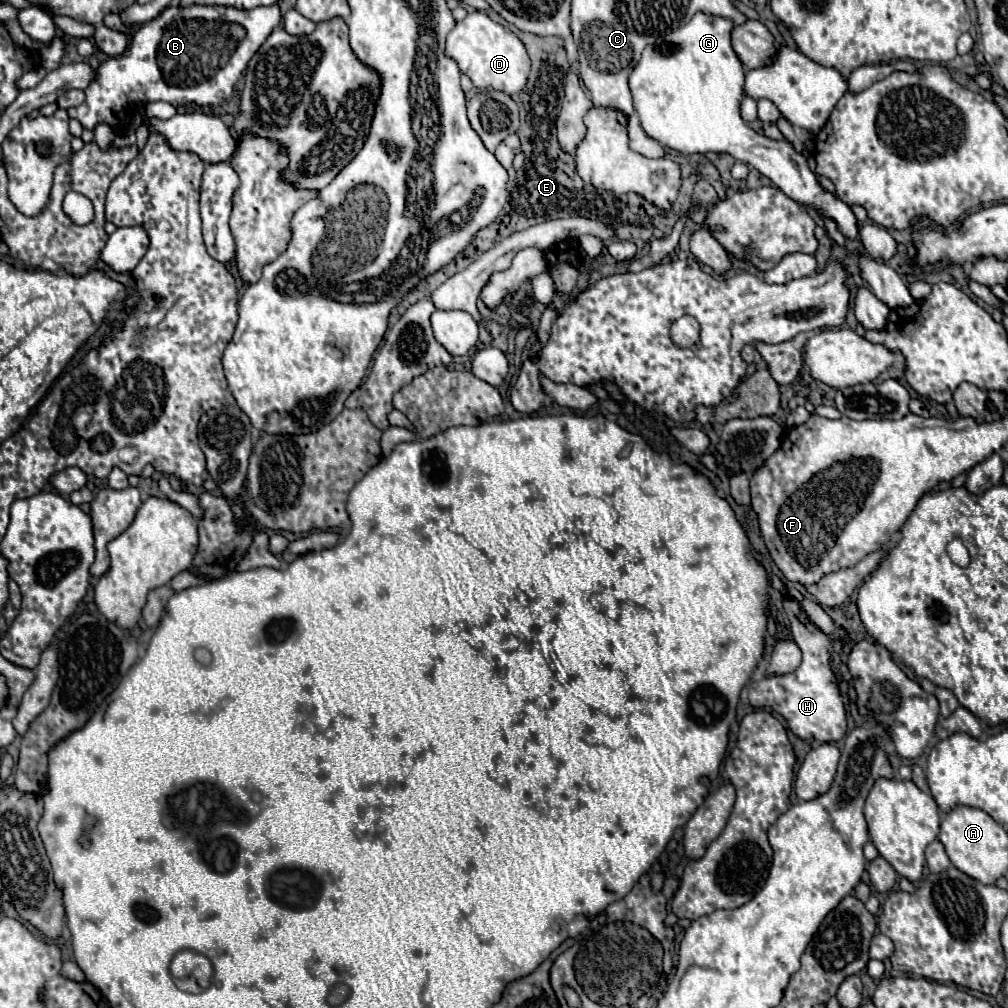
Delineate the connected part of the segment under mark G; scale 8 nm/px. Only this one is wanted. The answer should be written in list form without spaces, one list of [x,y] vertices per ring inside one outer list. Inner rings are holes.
[[[696,14],[688,24],[680,26],[678,30],[672,30],[666,34],[660,42],[650,44],[644,48],[640,62],[634,66],[630,74],[630,92],[634,98],[634,108],[638,112],[642,130],[658,140],[662,146],[680,150],[682,154],[708,154],[708,152],[726,152],[732,154],[736,160],[760,170],[766,178],[770,178],[784,194],[794,198],[796,202],[808,204],[816,208],[818,212],[826,212],[830,218],[838,222],[838,228],[844,236],[856,238],[858,234],[858,222],[850,210],[848,204],[844,204],[840,198],[828,194],[818,184],[814,172],[808,166],[808,160],[812,156],[810,148],[804,148],[798,152],[792,142],[788,140],[770,140],[764,134],[754,132],[746,126],[746,122],[740,118],[740,100],[744,96],[744,66],[736,58],[736,52],[730,46],[730,30],[732,22],[726,18],[710,18],[704,14]]]

